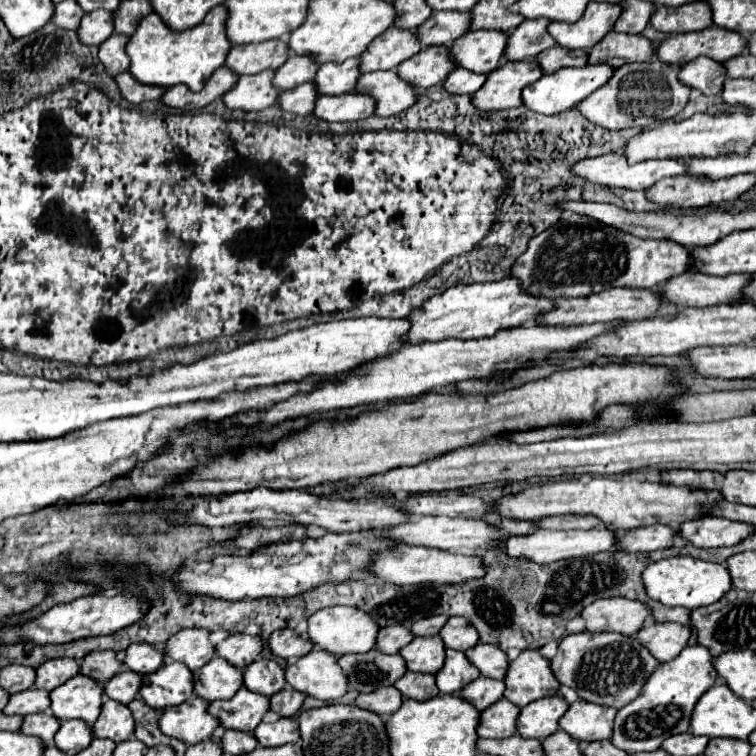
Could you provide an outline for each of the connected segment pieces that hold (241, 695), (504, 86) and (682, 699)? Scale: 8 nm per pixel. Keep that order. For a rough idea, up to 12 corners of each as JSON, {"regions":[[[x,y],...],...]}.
{"regions":[[[241,688],[211,702],[223,728],[251,734],[269,712],[269,698]],[[535,60],[505,62],[473,94],[479,110],[519,108],[543,76]],[[697,644],[661,664],[617,712],[611,742],[629,754],[687,732],[715,684]]]}

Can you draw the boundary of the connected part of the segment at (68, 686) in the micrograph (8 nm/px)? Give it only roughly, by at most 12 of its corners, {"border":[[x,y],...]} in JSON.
{"border":[[77,674],[51,692],[59,720],[93,724],[105,688]]}

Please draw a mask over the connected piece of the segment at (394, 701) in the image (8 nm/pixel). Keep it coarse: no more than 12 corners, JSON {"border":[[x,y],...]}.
{"border":[[395,686],[359,694],[355,704],[383,718],[401,706],[403,696]]}

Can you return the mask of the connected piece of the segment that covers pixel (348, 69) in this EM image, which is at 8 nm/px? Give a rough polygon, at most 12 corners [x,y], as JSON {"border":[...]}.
{"border":[[361,58],[341,66],[319,66],[317,92],[351,92],[361,78]]}

